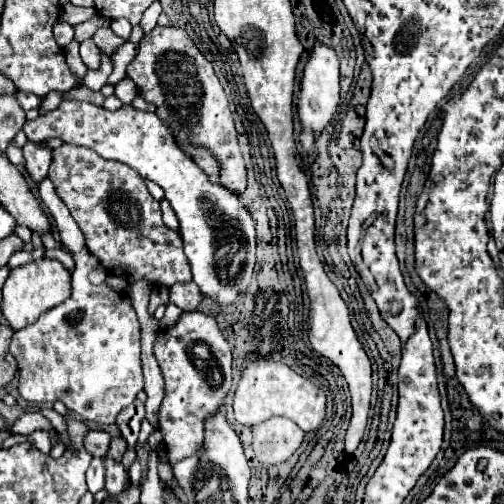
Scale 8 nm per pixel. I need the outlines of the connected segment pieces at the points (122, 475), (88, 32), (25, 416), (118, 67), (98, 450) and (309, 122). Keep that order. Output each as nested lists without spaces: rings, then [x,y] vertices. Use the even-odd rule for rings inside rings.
[[[106,457],[106,487],[104,489],[108,491],[108,495],[118,495],[124,489],[126,479],[128,479],[128,473],[122,467],[122,463],[116,463]]]
[[[94,15],[90,21],[84,21],[84,23],[80,23],[80,25],[74,27],[74,31],[76,31],[74,39],[76,39],[78,43],[82,43],[82,41],[86,41],[86,39],[92,39],[94,33],[96,33],[100,27],[108,27],[108,25],[110,25],[108,19],[104,19],[102,15]]]
[[[22,413],[22,415],[12,423],[12,427],[10,427],[10,431],[12,431],[12,433],[18,433],[18,435],[30,435],[30,433],[34,433],[36,429],[44,429],[44,431],[50,433],[52,441],[56,439],[54,427],[50,425],[50,421],[48,421],[42,413]]]
[[[126,41],[126,43],[116,51],[116,55],[112,57],[112,61],[114,61],[114,71],[112,71],[112,75],[108,77],[108,85],[116,85],[116,83],[120,83],[120,81],[124,79],[128,63],[136,57],[136,53],[138,53],[138,49],[136,49],[136,45],[130,43],[130,41]]]
[[[90,431],[86,435],[86,447],[88,447],[88,453],[94,455],[94,457],[104,457],[110,449],[110,435],[106,431]]]
[[[316,41],[314,49],[304,65],[304,75],[302,75],[302,83],[300,83],[300,95],[298,95],[300,123],[302,123],[302,127],[310,127],[314,133],[322,131],[338,111],[338,103],[340,103],[340,83],[338,83],[340,69],[338,67],[340,65],[338,65],[336,51],[330,45]]]

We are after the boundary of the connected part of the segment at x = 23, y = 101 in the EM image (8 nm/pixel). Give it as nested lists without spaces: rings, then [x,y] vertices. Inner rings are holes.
[[[16,93],[16,99],[18,99],[18,103],[22,105],[22,109],[24,109],[24,111],[38,109],[38,105],[42,103],[42,97],[38,97],[38,95],[24,95],[24,93]]]

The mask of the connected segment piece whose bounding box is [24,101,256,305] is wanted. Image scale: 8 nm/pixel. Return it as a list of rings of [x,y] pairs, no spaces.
[[[62,101],[58,109],[40,115],[34,121],[26,121],[24,133],[34,143],[42,143],[50,137],[58,137],[64,143],[82,145],[88,149],[94,149],[104,159],[114,159],[120,163],[126,163],[134,167],[144,179],[150,179],[158,183],[166,191],[166,199],[172,205],[178,221],[180,221],[180,235],[184,241],[184,253],[192,265],[194,283],[200,287],[204,297],[214,297],[220,305],[232,305],[238,299],[238,291],[244,291],[250,283],[254,261],[256,261],[256,231],[252,217],[240,197],[230,193],[222,185],[208,183],[208,177],[180,147],[176,147],[176,141],[172,137],[172,131],[154,115],[154,113],[142,113],[136,111],[132,105],[124,105],[118,111],[108,111],[104,107],[96,107],[86,101]]]

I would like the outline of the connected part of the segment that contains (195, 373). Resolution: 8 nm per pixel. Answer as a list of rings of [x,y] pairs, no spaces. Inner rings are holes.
[[[184,311],[180,319],[168,327],[162,329],[154,343],[154,355],[160,363],[164,383],[166,383],[166,395],[160,405],[160,433],[164,437],[164,445],[170,455],[170,463],[180,461],[188,455],[194,455],[198,447],[202,447],[204,441],[204,421],[212,411],[220,409],[230,385],[232,385],[232,353],[230,345],[224,339],[222,331],[218,329],[218,323],[214,317],[202,313],[202,311]]]

